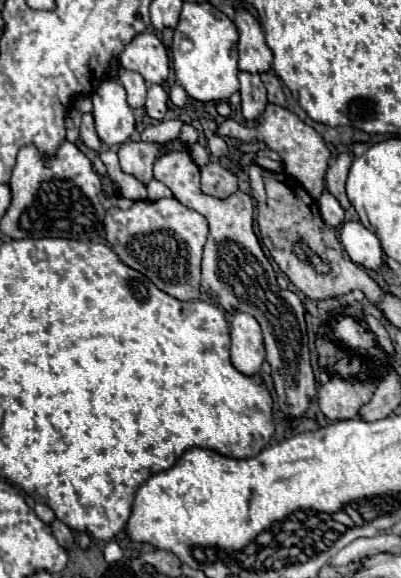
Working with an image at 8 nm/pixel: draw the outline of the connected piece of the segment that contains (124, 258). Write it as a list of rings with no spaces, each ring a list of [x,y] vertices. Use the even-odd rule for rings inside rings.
[[[178,199],[134,201],[130,209],[110,207],[104,217],[106,241],[120,261],[146,275],[160,291],[180,299],[196,301],[200,297],[200,263],[208,237],[208,221]]]

